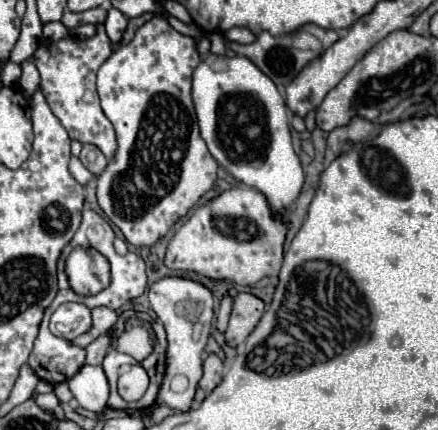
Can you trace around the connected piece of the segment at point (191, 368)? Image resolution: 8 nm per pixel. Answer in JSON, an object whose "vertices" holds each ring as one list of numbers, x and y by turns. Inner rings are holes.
{"vertices":[[163,278,157,280,155,284,149,286,149,304,155,310,157,318,163,322,165,330,167,330,167,370,165,370,165,378,157,396,159,404,167,404,169,408,173,408,175,412,185,412,191,408,193,396,195,396,195,388,197,382,201,378,203,372,203,360,201,360,201,352,207,344,209,332,211,332,211,322,213,322,213,308,215,308,215,300,213,294,187,278],[175,376,185,376,187,378,187,388,177,392,171,388,171,382]]}

